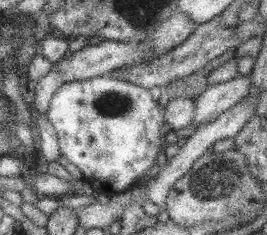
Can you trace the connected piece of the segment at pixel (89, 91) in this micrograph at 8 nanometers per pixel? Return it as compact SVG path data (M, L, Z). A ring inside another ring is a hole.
M106 74L65 83L53 95L44 114L58 133L62 156L81 170L83 180L89 182L94 190L111 197L134 188L156 164L159 151L167 147L163 133L163 123L166 122L164 108L147 89Z

